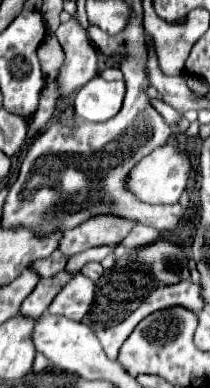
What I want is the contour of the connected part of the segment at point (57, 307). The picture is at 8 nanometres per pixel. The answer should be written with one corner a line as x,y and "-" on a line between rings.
76,274
52,300
48,312
60,314
70,320
82,320
84,314
90,310
94,300
94,282
86,280
86,276

